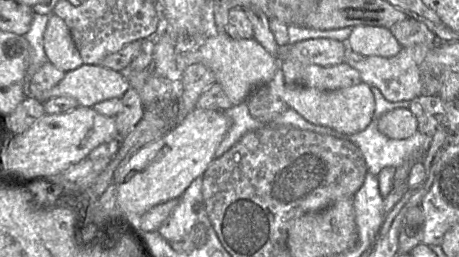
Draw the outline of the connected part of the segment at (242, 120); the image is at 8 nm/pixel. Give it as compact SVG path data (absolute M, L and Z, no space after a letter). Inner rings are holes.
M245 101L238 105L232 105L224 110L224 113L230 121L230 127L215 151L215 158L220 157L227 152L246 133L258 130L265 126L250 114Z

